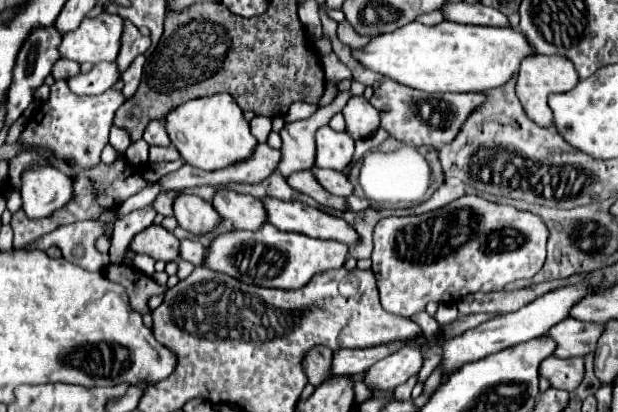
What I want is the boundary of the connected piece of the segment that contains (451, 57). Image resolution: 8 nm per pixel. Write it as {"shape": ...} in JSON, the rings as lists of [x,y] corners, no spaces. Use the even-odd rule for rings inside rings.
{"shape":[[[413,21],[393,33],[371,39],[367,47],[355,49],[353,55],[371,71],[425,93],[475,93],[505,85],[517,75],[521,61],[533,53],[527,37],[513,27],[461,25],[451,21],[427,27]]]}

